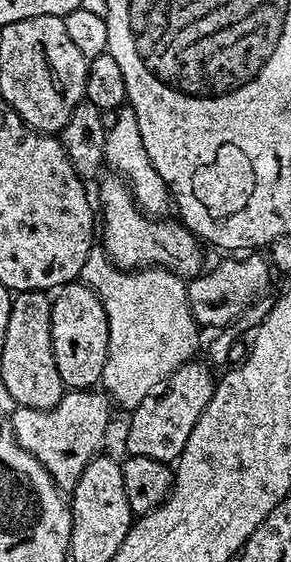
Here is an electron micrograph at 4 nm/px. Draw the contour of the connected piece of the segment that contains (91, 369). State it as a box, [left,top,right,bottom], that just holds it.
[52,281,110,388]

